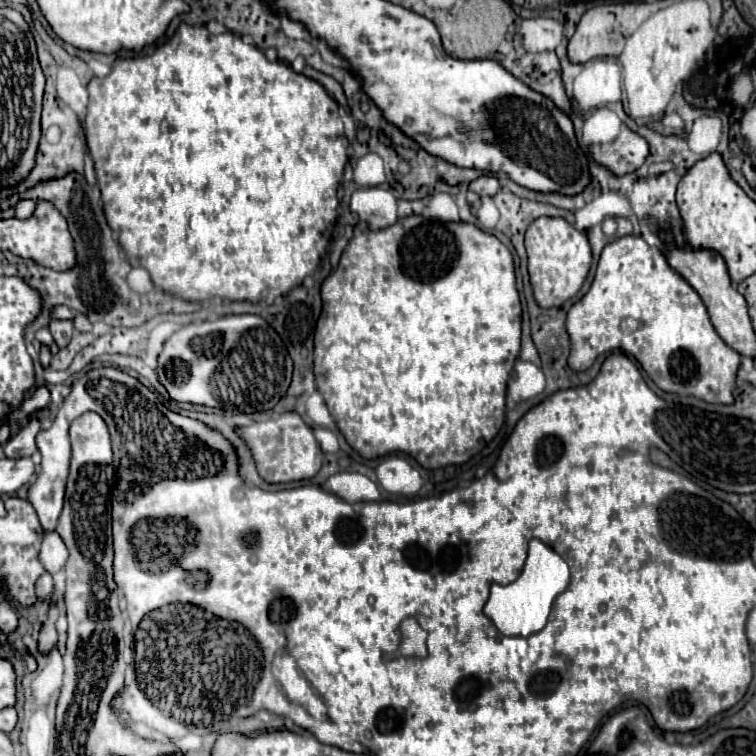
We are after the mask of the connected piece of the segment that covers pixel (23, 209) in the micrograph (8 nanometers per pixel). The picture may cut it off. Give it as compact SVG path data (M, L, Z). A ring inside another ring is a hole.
M23 200L15 206L15 215L17 218L24 220L32 216L36 204L32 200Z

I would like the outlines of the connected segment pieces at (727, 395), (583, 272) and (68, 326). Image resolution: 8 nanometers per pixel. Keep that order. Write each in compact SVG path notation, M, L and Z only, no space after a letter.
M626 235L602 249L598 269L588 293L570 307L566 317L570 335L568 365L574 371L586 371L598 355L620 349L638 359L648 377L668 393L694 395L708 403L732 403L732 389L736 385L736 371L740 367L740 353L728 347L714 325L700 295L676 273L668 263L660 247L648 245L640 235Z
M538 217L526 229L524 243L528 253L530 285L540 307L560 307L580 291L592 263L592 251L584 233L576 231L560 217Z
M54 319L54 321L50 321L50 331L52 331L52 335L54 335L54 341L58 343L58 347L66 347L68 343L70 343L70 339L72 339L72 333L74 333L74 325L72 325L72 321L58 321L58 319Z

